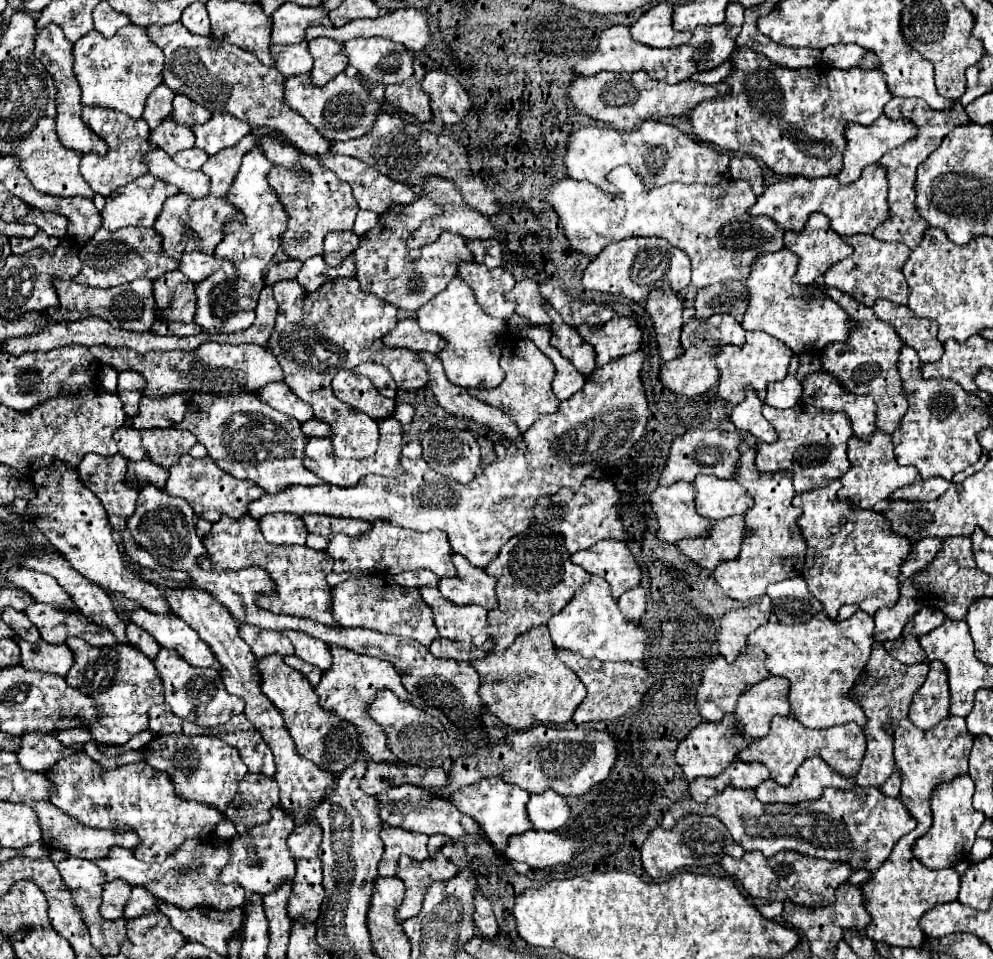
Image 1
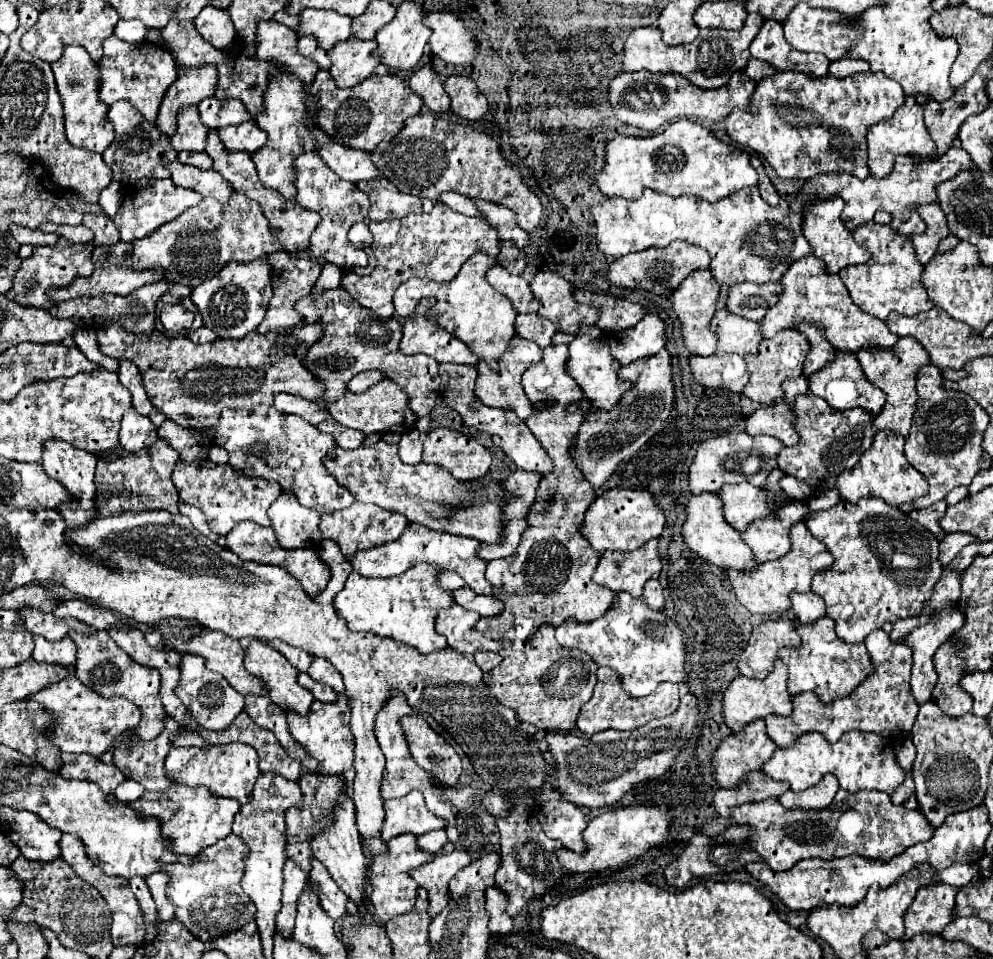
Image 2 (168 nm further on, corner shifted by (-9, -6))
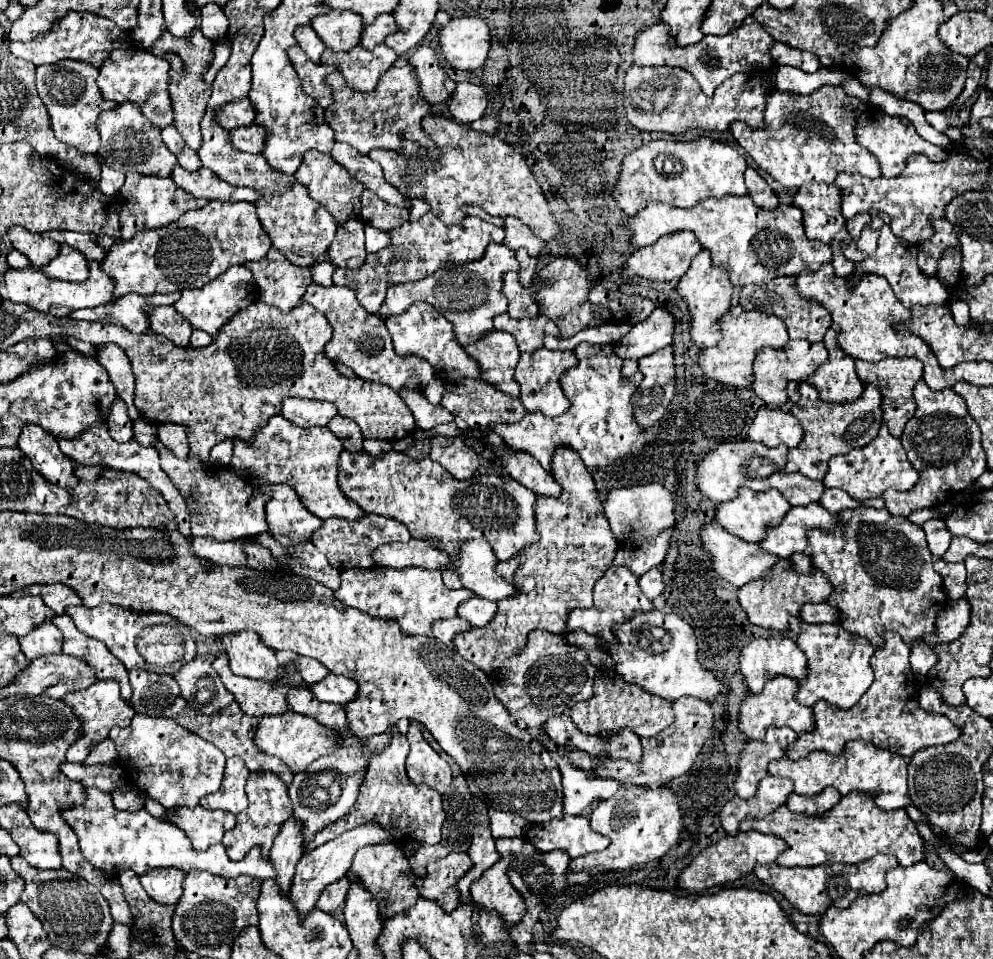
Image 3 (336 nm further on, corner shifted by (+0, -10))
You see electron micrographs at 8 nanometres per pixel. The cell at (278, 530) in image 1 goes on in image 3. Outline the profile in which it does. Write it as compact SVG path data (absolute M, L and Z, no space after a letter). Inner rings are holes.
M268 484L259 490L268 492L270 500L266 502L266 522L270 534L282 544L292 546L298 542L308 542L322 526L322 520L306 510L298 494L286 484Z

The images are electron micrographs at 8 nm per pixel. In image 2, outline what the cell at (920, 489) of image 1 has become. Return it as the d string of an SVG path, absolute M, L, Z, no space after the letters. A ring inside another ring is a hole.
M939 500L939 502L935 502L929 510L911 510L911 512L909 512L909 518L917 520L921 526L925 526L927 530L931 530L933 534L939 534L939 532L941 532L939 520L943 518L945 508L947 508L945 500Z

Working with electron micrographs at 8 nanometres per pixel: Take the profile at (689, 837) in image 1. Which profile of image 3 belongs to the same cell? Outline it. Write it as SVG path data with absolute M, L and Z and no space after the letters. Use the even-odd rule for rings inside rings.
M742 832L738 836L728 836L720 840L718 844L708 846L700 856L694 858L694 862L680 874L678 886L686 892L698 894L704 890L710 890L714 886L722 886L726 882L740 880L742 876L750 874L756 864L770 864L778 858L778 854L784 850L784 840L776 836L766 836L760 832Z

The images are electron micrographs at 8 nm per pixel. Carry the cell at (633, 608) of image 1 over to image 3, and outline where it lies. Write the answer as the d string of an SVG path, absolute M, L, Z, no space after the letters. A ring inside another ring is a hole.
M654 566L652 570L648 570L642 578L640 578L640 588L642 588L642 592L648 596L648 598L652 598L652 600L656 600L662 592L664 592L664 578L662 578L662 566Z

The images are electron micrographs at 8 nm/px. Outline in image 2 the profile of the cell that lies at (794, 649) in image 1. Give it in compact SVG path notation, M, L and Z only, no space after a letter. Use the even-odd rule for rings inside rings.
M819 618L813 626L799 624L797 634L801 636L801 644L797 648L781 648L779 658L789 668L787 690L791 694L799 692L815 692L823 704L831 704L837 698L845 698L859 686L867 674L871 672L871 660L863 642L849 644L835 634L835 622L831 618Z

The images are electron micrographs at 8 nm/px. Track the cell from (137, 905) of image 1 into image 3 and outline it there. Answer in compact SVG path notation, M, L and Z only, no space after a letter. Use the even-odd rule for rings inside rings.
M164 868L164 870L150 870L148 874L140 876L140 882L150 898L156 898L156 902L164 904L176 904L182 894L182 882L186 872L176 868Z

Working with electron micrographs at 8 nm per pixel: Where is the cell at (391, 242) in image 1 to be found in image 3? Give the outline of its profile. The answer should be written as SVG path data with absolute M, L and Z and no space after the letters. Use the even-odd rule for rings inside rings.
M426 212L420 220L406 222L404 226L392 230L390 238L392 238L392 244L376 254L368 254L362 268L358 270L336 268L334 272L334 284L350 286L352 290L356 290L356 298L360 298L362 306L372 314L376 314L380 304L384 302L384 292L388 284L402 284L402 282L426 278L428 274L434 274L446 262L480 260L490 242L504 240L504 228L484 222L482 218L474 218L474 216L464 218L456 226L446 226L432 212Z

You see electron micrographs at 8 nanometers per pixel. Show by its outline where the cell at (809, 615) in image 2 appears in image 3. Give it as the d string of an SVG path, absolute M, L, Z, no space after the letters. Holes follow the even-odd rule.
M822 602L822 604L808 604L808 606L804 606L800 618L802 618L802 622L812 622L812 624L838 624L840 616L836 612L838 610L834 610L826 602Z

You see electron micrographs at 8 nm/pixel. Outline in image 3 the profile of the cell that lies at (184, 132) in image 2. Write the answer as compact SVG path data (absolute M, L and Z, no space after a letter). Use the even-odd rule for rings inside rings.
M196 26L188 38L176 38L168 30L164 30L164 34L154 42L154 46L148 48L148 52L154 54L154 56L158 56L158 58L166 58L170 52L174 52L182 60L184 74L178 76L178 78L170 78L170 98L172 98L172 106L176 110L176 128L182 134L182 138L186 140L186 144L190 148L194 148L194 150L198 150L200 144L202 144L202 138L200 138L200 120L204 116L208 98L212 94L212 86L204 80L204 72L212 64L212 54L214 54L212 48L214 48L214 42L208 40L208 38L204 38L200 26Z

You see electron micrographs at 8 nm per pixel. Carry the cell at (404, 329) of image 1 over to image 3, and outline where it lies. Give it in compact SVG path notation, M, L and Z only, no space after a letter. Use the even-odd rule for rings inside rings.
M416 302L404 314L388 318L386 328L388 328L390 336L392 336L394 350L398 354L402 354L402 356L404 354L422 356L424 360L428 360L432 364L436 374L444 374L444 376L438 376L438 378L460 380L460 378L478 378L482 374L480 364L476 364L476 360L470 358L464 352L464 348L456 342L452 324L434 306L428 306L424 302Z

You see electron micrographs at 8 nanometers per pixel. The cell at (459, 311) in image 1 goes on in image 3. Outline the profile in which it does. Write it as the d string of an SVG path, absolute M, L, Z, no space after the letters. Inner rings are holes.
M492 242L484 258L480 260L466 262L466 264L448 264L446 268L436 270L436 274L430 274L428 278L388 286L386 300L380 306L378 314L380 318L388 318L388 316L404 312L410 306L410 302L432 302L442 310L448 322L452 322L458 342L468 344L474 338L480 338L480 334L494 330L492 326L494 314L504 314L508 308L506 296L502 294L502 278L506 272L518 272L518 270L520 266L518 266L514 250L510 250L504 244Z

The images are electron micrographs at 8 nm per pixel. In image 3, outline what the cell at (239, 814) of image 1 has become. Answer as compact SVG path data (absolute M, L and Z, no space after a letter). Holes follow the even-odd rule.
M252 772L248 782L246 782L246 796L248 796L248 808L236 814L236 826L224 834L224 848L230 858L244 858L244 854L260 846L262 854L268 856L272 842L276 838L276 830L280 830L280 822L292 814L292 802L288 796L286 784L280 780L278 774L272 772Z

